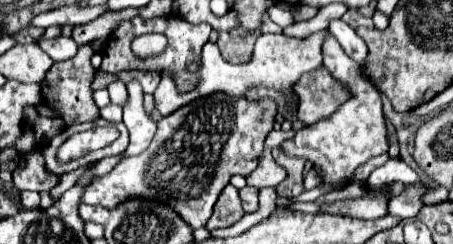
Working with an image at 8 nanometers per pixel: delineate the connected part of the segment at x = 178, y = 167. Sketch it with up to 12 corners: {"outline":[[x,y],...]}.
{"outline":[[199,98],[157,122],[149,148],[83,188],[109,210],[171,206],[209,220],[247,176],[275,104]]}

